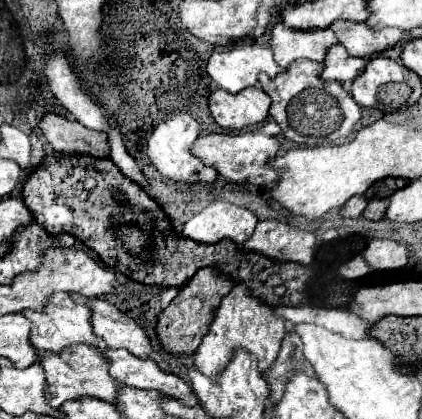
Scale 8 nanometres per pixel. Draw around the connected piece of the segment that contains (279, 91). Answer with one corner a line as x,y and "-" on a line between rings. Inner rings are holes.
297,60
275,78
261,74
259,84
271,98
269,116
281,126
285,138
301,146
319,146
343,142
351,136
361,118
361,108
341,82
325,82
321,78
323,64
311,60

